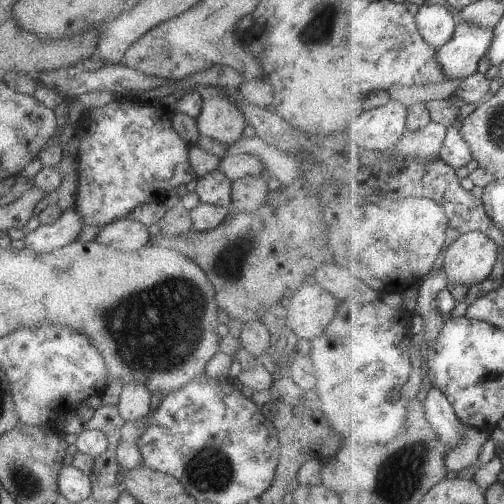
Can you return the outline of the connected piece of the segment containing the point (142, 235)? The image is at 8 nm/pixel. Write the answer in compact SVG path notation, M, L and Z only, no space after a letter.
M126 217L101 227L94 242L120 251L136 251L149 244L151 238L148 227Z

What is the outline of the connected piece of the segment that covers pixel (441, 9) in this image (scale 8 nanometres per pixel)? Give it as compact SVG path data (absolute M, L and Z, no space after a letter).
M422 5L416 16L424 38L434 48L444 48L456 36L459 21L448 5Z

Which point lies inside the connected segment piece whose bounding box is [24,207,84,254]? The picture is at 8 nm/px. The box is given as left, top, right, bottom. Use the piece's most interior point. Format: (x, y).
(64, 231)

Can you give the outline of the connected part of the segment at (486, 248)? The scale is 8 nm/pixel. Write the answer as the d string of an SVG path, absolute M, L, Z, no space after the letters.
M482 230L461 237L447 251L444 266L452 282L468 284L470 288L488 280L502 257L498 240Z

